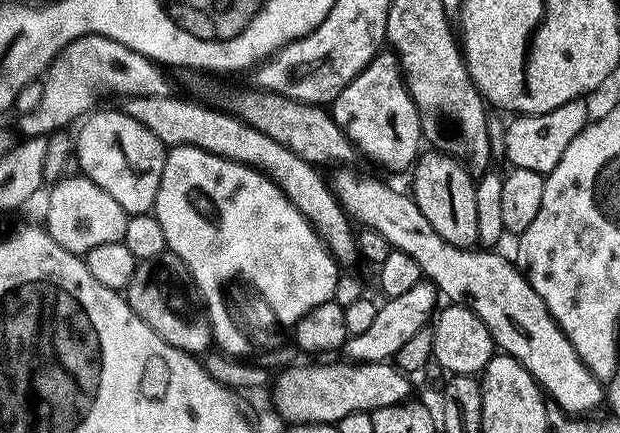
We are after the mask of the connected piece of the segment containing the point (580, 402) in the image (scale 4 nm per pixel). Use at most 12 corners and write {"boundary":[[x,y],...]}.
{"boundary":[[355,168],[329,185],[356,223],[473,311],[558,409],[604,383],[510,257],[449,244],[410,193]]}

